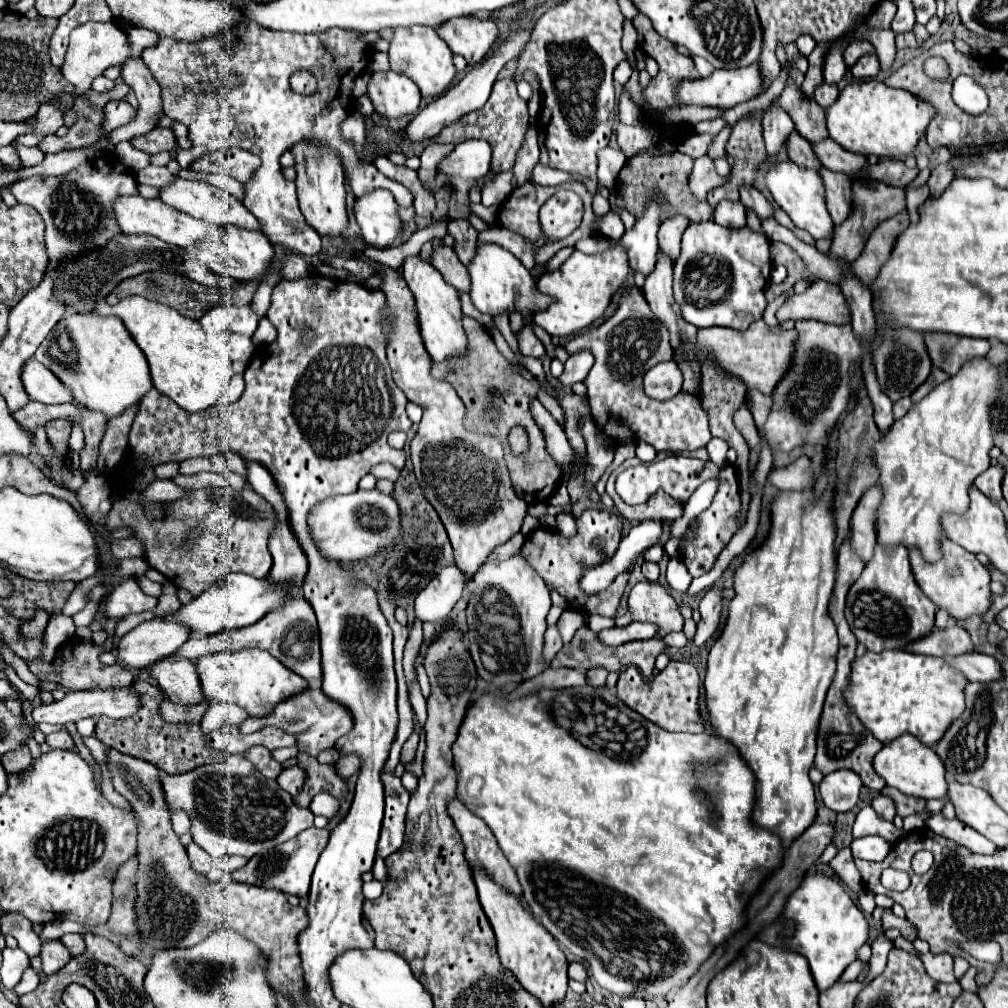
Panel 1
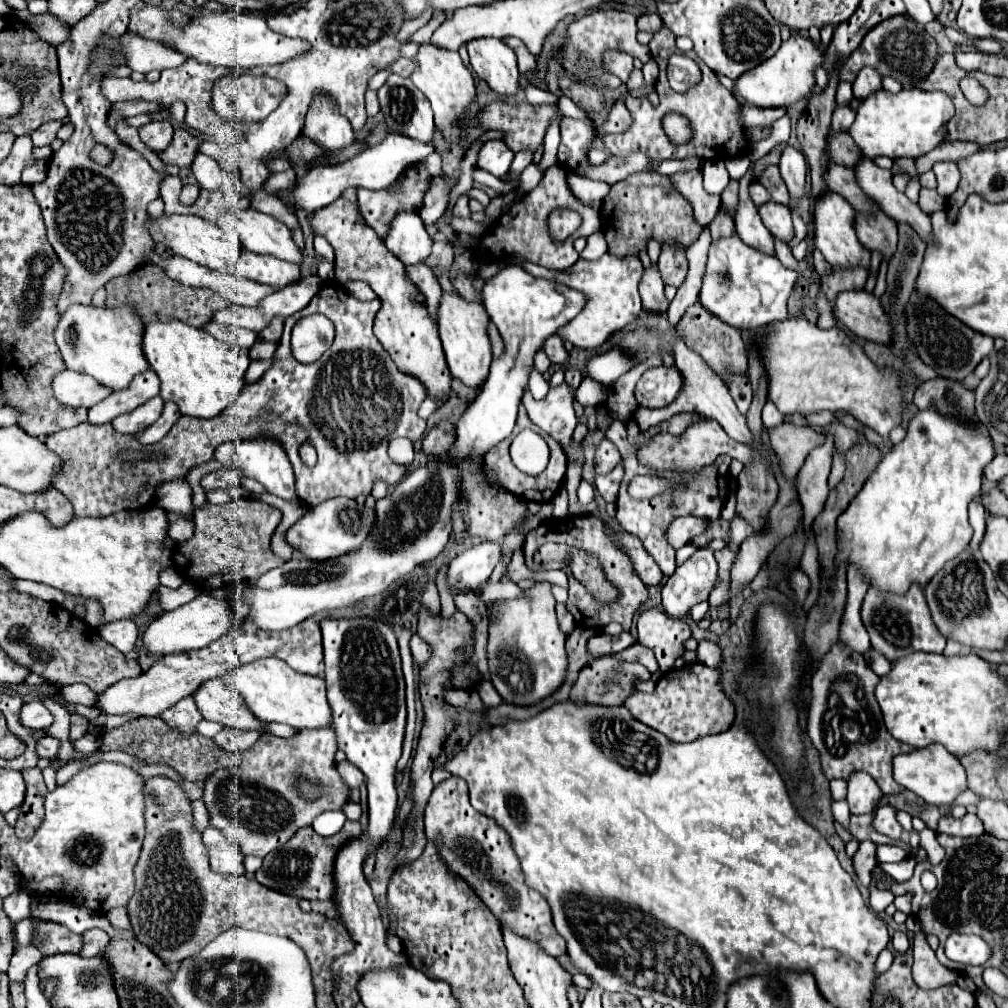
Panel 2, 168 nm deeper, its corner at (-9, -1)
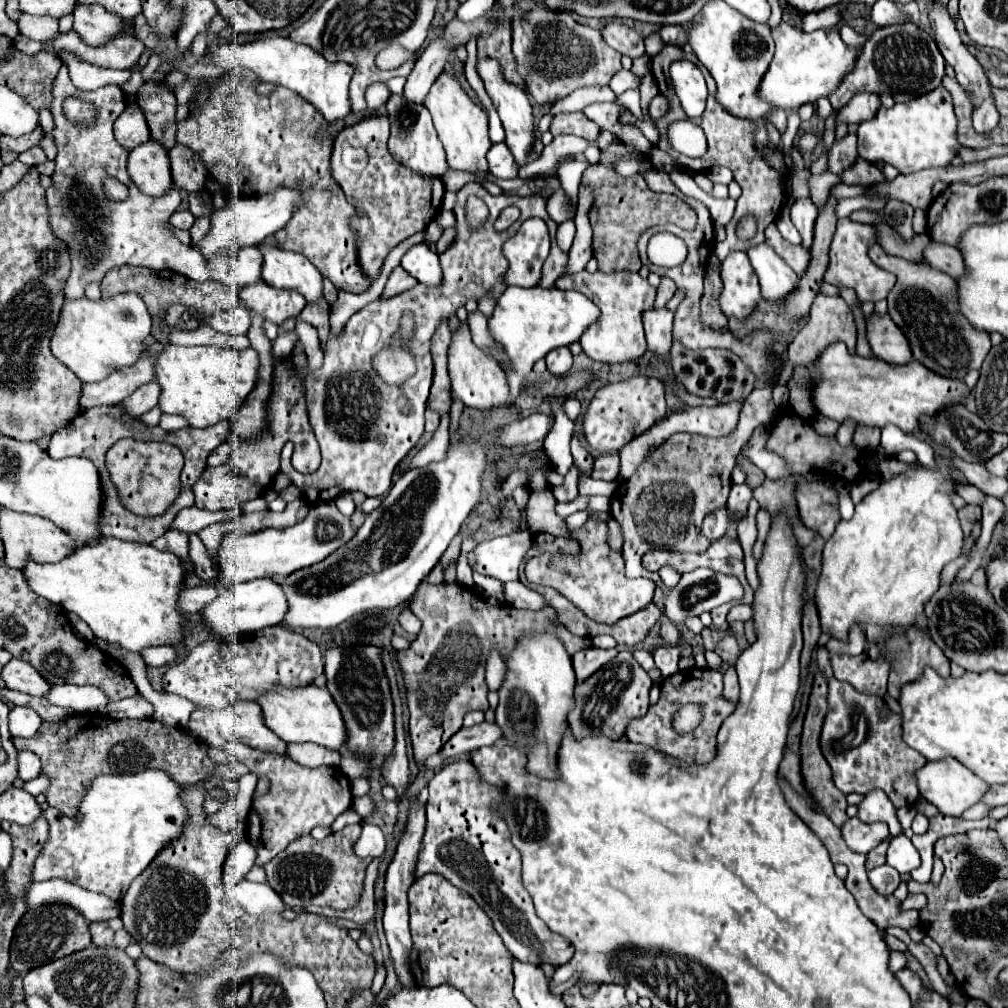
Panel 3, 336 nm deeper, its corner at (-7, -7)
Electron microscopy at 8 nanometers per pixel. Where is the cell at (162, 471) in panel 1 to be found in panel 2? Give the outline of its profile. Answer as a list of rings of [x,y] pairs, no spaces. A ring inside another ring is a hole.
[[[165,482],[157,488],[157,506],[167,510],[169,514],[177,514],[181,518],[193,520],[195,506],[191,502],[191,486],[187,482]]]

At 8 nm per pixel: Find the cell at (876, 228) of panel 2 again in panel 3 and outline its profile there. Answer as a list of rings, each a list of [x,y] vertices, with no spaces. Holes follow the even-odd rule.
[[[879,244],[869,248],[869,258],[879,268],[897,276],[895,286],[887,294],[889,316],[909,340],[913,358],[931,372],[953,380],[963,380],[973,368],[979,370],[987,352],[991,350],[991,340],[987,332],[979,332],[967,320],[963,320],[955,300],[955,280],[945,272],[931,268],[927,262],[909,262],[889,256]]]

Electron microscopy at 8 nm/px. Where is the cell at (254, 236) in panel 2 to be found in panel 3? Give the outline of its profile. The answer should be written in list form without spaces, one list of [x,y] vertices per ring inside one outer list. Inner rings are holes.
[[[261,244],[257,248],[263,252],[263,280],[267,284],[275,288],[293,288],[309,302],[321,298],[323,276],[303,254],[269,244]]]

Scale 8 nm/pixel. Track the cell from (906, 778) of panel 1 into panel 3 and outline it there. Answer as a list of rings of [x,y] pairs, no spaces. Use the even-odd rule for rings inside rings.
[[[941,758],[935,762],[927,762],[923,768],[919,768],[919,772],[915,774],[915,782],[919,788],[919,794],[935,804],[939,808],[941,814],[947,816],[961,816],[963,810],[967,810],[969,806],[977,804],[979,798],[987,792],[987,784],[975,776],[969,768],[965,768],[961,762],[957,762],[955,758]]]

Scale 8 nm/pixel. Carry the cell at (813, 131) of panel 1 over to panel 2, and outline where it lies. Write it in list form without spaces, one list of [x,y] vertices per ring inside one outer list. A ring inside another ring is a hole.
[[[833,134],[829,138],[829,158],[845,168],[855,168],[863,154],[859,150],[859,146],[853,142],[853,138],[849,134]]]

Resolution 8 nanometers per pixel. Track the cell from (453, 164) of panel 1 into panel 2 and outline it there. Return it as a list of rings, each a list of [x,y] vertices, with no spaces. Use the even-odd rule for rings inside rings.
[[[487,140],[479,152],[479,162],[477,166],[481,170],[491,172],[493,176],[501,178],[509,172],[509,166],[513,162],[513,152],[503,140]]]

